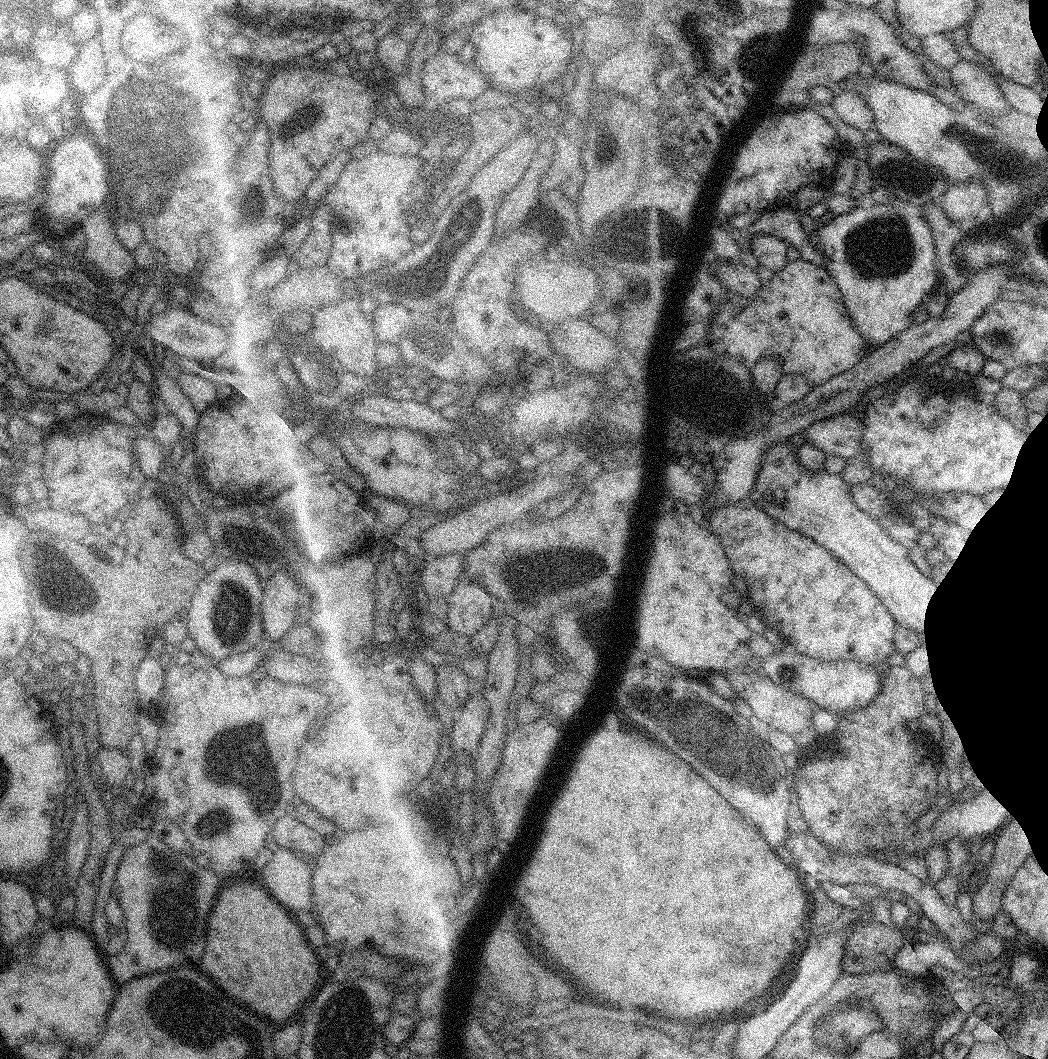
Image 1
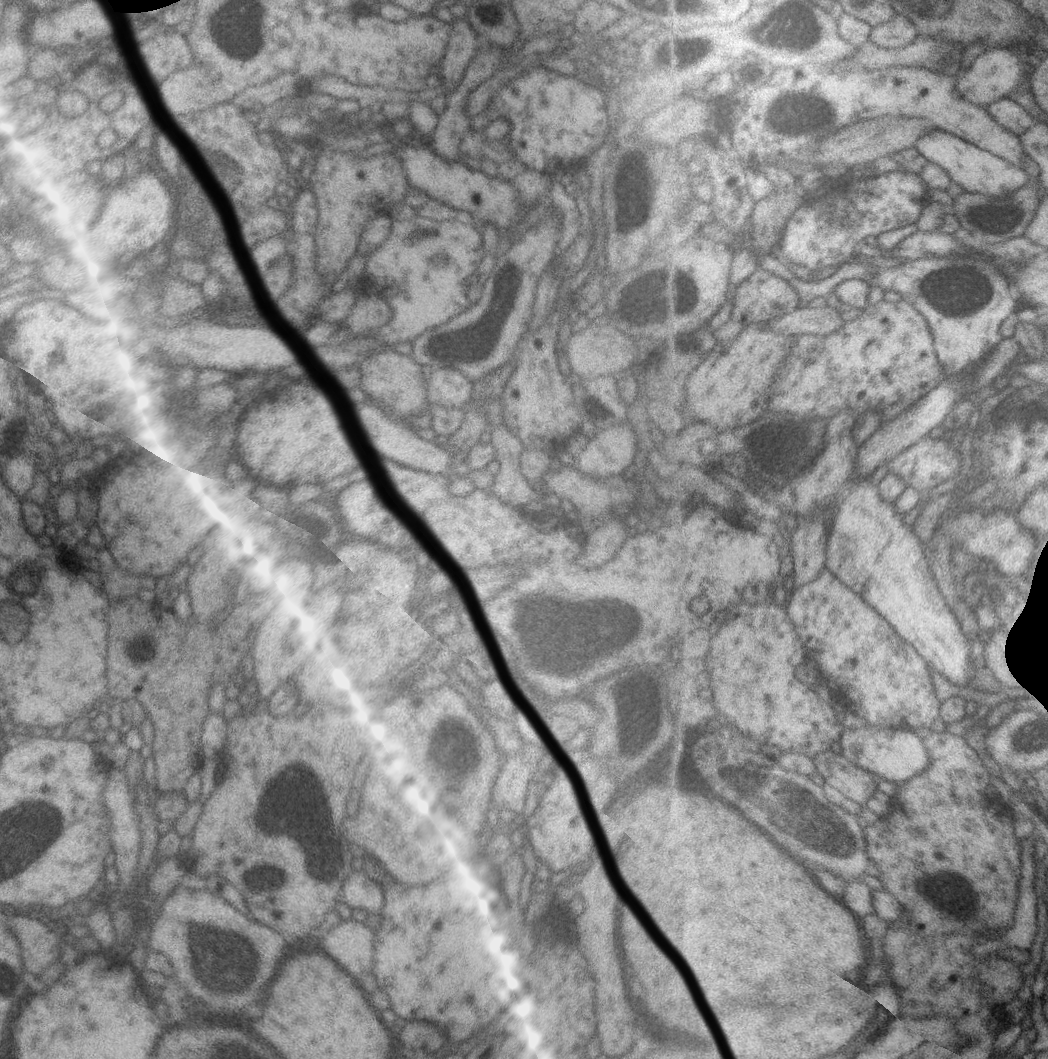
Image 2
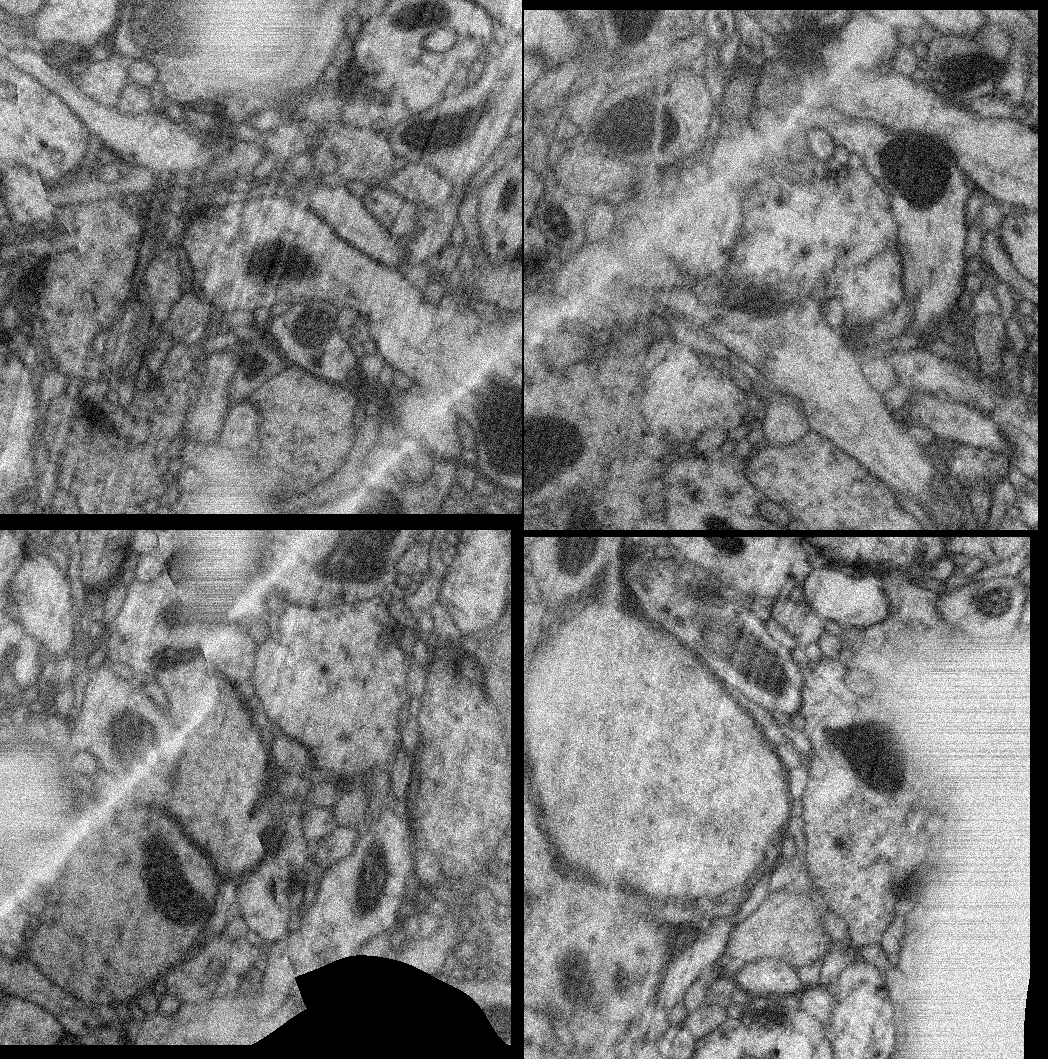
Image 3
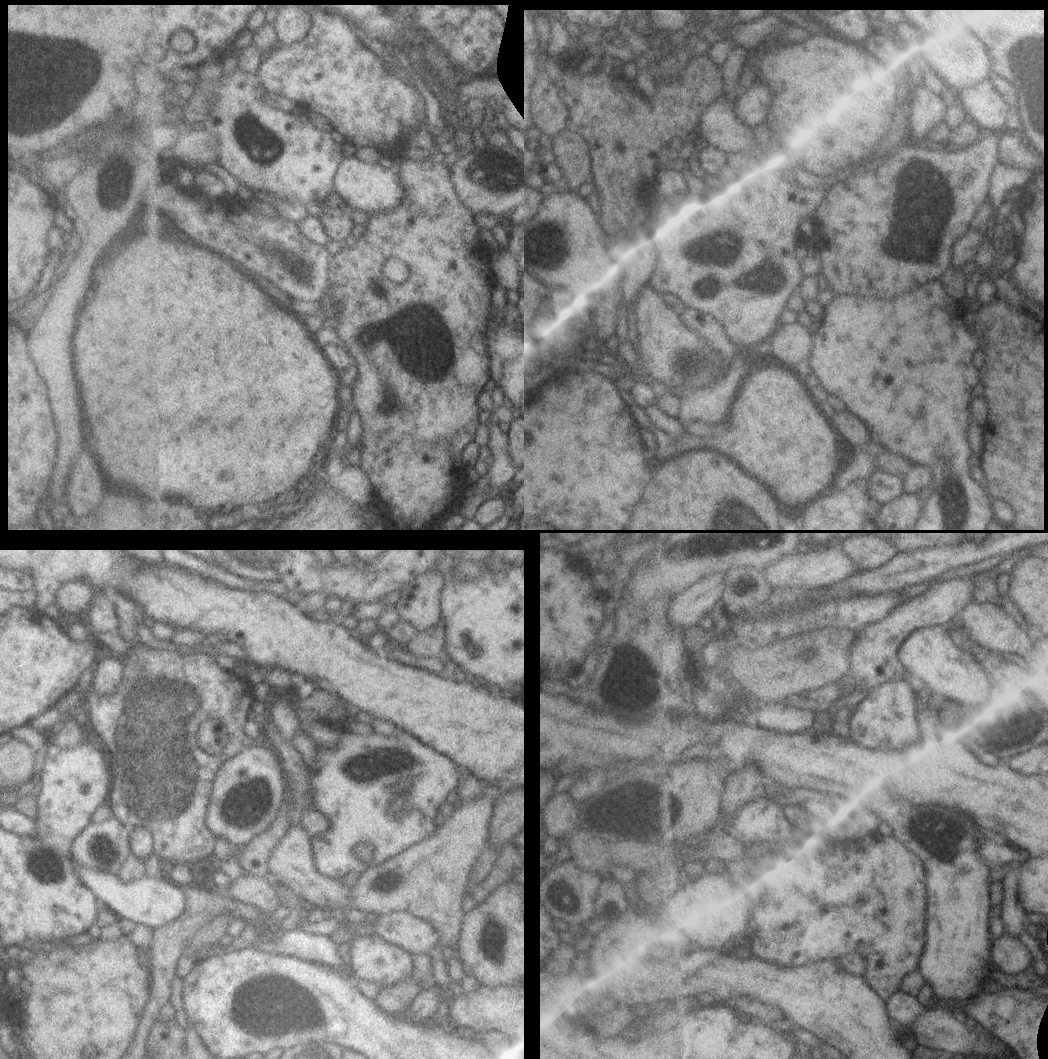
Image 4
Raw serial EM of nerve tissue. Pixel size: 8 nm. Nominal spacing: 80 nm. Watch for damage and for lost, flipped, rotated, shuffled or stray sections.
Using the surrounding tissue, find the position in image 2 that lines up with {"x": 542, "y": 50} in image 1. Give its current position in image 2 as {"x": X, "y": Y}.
{"x": 574, "y": 117}

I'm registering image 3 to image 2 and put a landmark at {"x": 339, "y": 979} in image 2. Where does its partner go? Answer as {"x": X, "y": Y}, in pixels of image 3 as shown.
{"x": 226, "y": 691}

